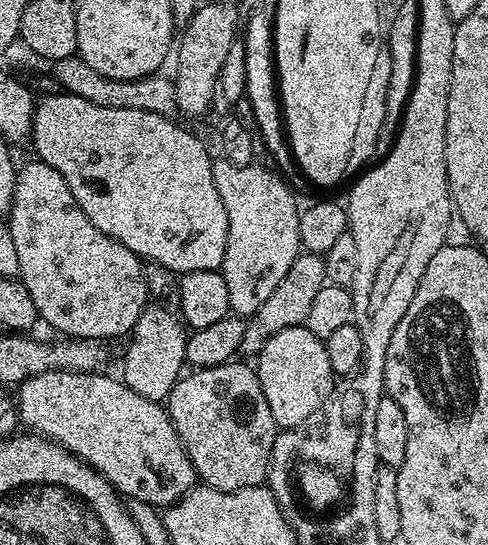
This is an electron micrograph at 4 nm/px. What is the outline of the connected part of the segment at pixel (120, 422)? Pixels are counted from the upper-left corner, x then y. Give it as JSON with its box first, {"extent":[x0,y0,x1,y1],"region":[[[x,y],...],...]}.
{"extent":[17,371,196,510],"region":[[[102,371],[93,372],[46,372],[29,378],[18,385],[17,407],[24,429],[59,444],[67,452],[73,452],[90,468],[96,468],[115,491],[127,500],[140,500],[154,504],[163,510],[176,504],[196,487],[195,467],[169,418],[162,403],[141,398],[122,379],[102,376]]]}

